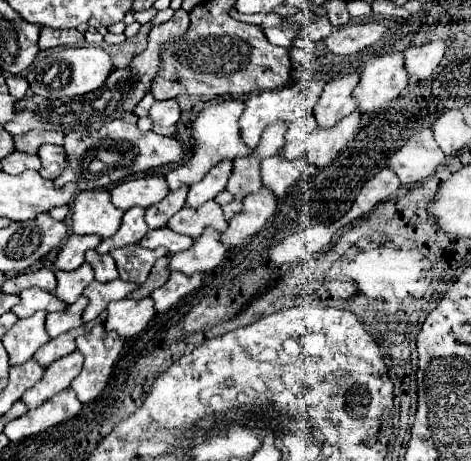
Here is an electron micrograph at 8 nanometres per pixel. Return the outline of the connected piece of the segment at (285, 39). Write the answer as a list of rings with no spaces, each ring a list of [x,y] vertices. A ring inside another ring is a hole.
[[[279,25],[279,27],[273,27],[273,29],[265,29],[265,37],[273,45],[293,47],[293,41],[295,41],[295,37],[299,37],[299,33],[295,33],[295,29],[289,27],[289,25]]]

